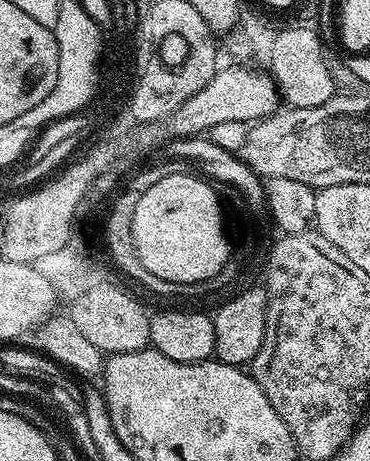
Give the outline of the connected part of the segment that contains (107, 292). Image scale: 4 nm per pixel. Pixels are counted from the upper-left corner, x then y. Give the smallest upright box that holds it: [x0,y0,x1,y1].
[71,281,150,355]

